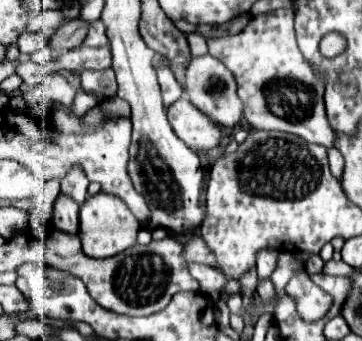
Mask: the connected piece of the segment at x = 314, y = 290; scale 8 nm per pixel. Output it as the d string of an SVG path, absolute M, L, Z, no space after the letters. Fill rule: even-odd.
M306 273L294 276L288 282L286 292L296 302L298 316L308 324L324 318L332 306L332 300L334 300L328 292L324 292L320 286L316 286Z

